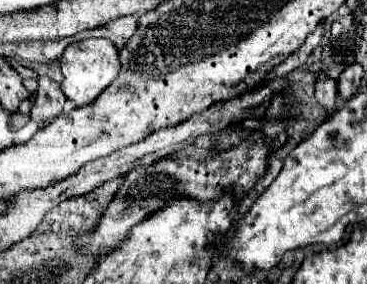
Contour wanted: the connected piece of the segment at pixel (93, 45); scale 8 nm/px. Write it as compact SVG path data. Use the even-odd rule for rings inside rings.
M91 38L91 40L81 40L73 42L65 48L63 56L59 58L59 64L63 68L63 82L61 88L67 98L71 98L77 106L85 106L95 100L119 74L121 70L121 60L119 60L119 50L117 46L107 40L107 38Z

